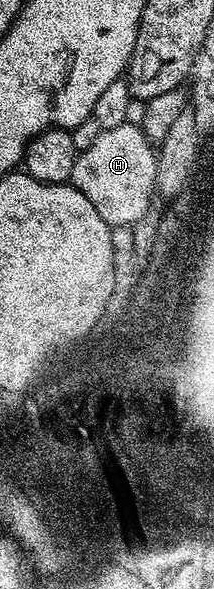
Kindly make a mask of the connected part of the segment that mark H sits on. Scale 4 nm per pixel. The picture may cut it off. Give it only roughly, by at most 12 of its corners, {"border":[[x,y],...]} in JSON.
{"border":[[140,126],[102,130],[71,185],[110,228],[139,221],[157,191]]}

